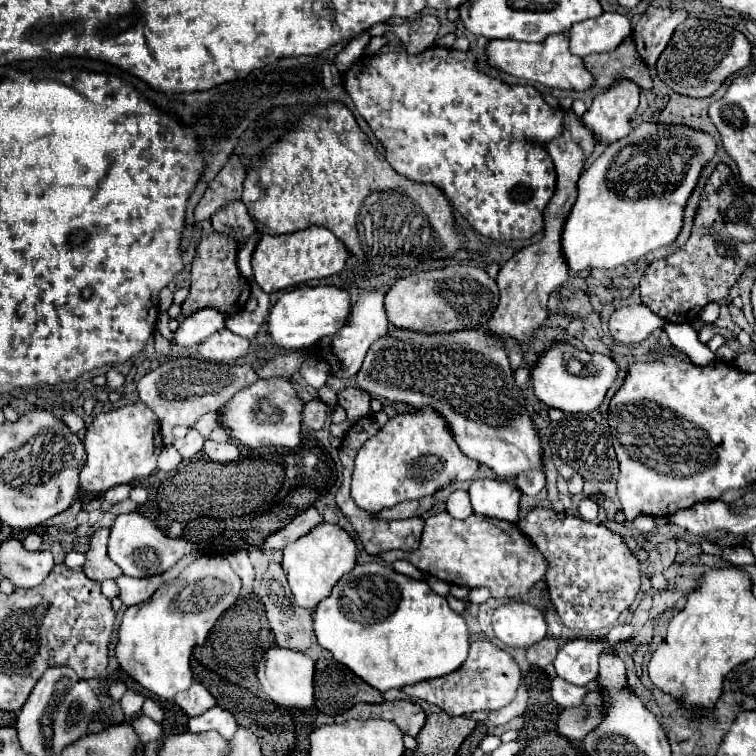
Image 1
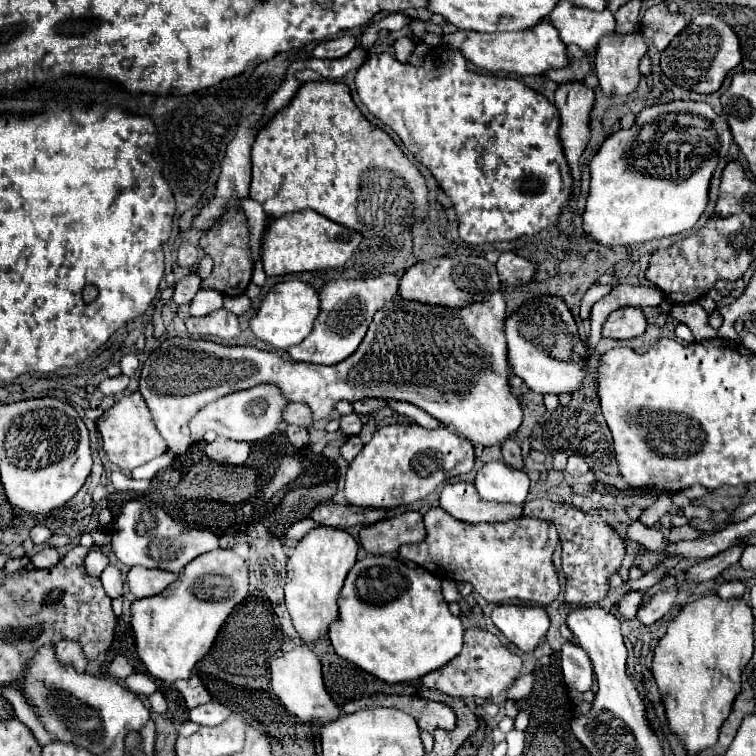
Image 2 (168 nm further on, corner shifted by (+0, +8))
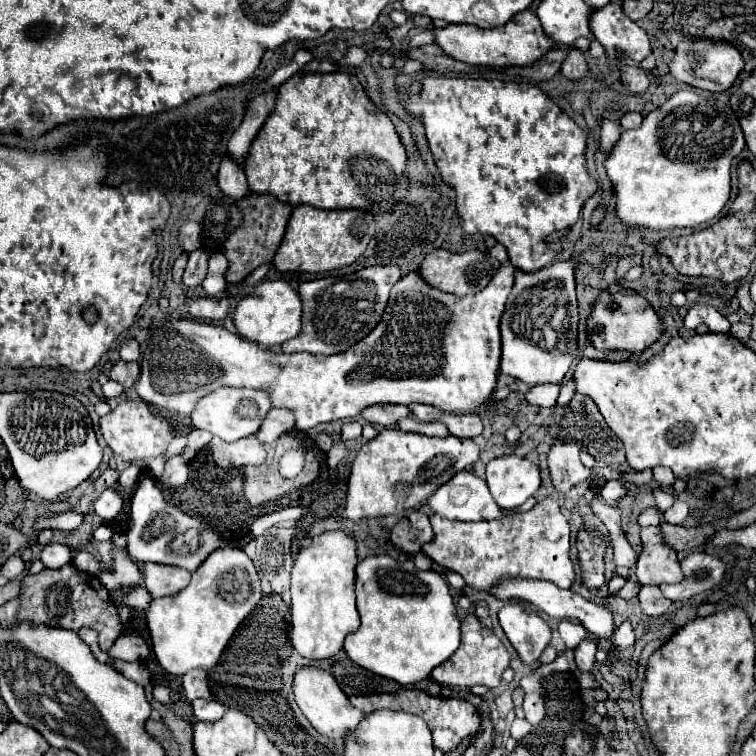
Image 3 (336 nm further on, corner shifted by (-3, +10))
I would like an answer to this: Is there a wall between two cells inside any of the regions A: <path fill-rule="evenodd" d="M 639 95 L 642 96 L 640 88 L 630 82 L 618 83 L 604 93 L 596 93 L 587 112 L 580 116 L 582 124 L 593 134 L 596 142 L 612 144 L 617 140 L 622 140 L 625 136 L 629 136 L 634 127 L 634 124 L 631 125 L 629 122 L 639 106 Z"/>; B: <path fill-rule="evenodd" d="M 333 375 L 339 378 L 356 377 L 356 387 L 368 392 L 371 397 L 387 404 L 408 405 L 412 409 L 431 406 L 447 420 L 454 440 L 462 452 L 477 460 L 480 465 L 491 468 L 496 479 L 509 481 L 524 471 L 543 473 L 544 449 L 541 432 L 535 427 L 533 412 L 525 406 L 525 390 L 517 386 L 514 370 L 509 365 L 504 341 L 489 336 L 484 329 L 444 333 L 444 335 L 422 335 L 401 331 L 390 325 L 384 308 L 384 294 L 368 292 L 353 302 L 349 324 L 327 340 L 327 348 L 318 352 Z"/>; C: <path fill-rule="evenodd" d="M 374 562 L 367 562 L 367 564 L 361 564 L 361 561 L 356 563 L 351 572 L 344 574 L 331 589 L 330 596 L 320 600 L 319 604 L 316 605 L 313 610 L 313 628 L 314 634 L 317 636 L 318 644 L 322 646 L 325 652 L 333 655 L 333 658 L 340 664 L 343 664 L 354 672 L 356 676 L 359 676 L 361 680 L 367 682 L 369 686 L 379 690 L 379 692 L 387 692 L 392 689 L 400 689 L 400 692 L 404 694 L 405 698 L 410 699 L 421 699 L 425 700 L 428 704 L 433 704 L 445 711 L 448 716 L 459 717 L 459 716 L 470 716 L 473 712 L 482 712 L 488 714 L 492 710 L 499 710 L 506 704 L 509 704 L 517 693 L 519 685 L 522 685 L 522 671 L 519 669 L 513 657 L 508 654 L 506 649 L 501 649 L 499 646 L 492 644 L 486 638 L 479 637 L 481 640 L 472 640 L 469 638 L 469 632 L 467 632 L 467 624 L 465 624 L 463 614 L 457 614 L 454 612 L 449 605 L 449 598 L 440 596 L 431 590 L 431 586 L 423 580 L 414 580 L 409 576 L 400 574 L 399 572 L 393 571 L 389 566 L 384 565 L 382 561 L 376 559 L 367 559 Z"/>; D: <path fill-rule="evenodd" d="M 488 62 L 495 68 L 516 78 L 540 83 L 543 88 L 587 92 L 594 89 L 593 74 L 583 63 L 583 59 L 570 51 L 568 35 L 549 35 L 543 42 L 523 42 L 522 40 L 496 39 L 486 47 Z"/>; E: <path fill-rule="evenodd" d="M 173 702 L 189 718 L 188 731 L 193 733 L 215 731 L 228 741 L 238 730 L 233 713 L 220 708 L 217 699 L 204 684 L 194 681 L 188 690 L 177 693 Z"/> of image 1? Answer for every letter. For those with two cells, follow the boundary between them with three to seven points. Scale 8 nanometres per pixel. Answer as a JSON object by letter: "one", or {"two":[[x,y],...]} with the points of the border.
{"A":"one","B":{"two":[[390,325],[386,333],[370,346],[364,355],[356,376]]},"C":{"two":[[471,639],[466,658],[454,671],[446,675],[405,684],[400,689]]},"D":"one","E":{"two":[[217,706],[215,705],[199,715],[189,718]]}}

